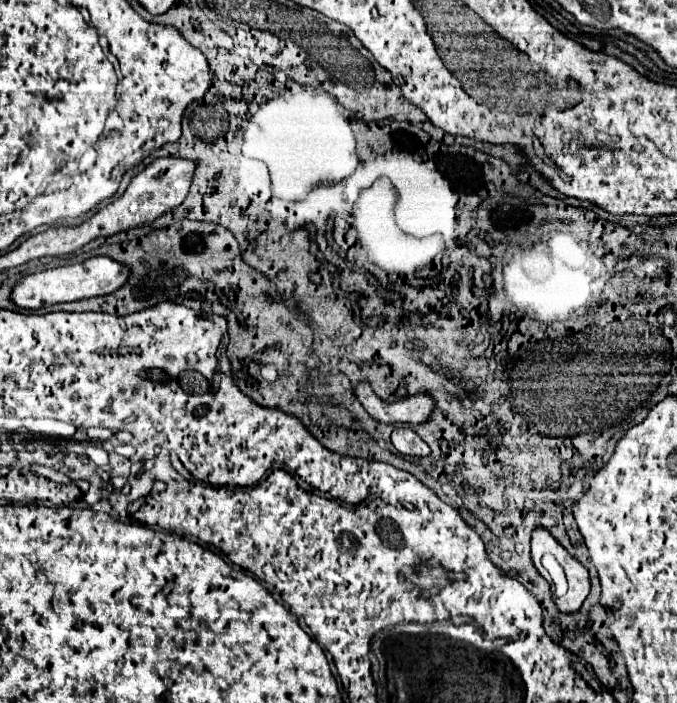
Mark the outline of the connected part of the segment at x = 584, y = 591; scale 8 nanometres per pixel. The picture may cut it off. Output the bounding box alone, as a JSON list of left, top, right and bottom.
[532,526,590,612]

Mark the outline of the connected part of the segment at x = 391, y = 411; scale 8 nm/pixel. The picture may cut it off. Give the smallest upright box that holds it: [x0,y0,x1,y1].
[354,382,434,424]

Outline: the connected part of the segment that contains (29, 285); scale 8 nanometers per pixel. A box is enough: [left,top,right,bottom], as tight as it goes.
[12,256,130,308]

